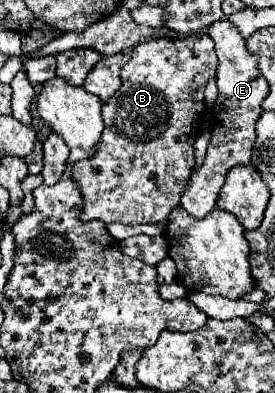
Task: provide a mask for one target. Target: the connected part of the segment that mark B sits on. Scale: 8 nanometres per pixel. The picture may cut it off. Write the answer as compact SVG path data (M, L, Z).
M205 32L185 38L149 38L133 48L131 60L121 70L121 88L109 102L103 102L105 130L95 146L95 154L71 166L71 178L77 182L83 196L83 222L159 224L169 220L169 212L179 204L183 188L195 168L193 142L205 112L203 88L207 80L215 76L215 68L217 54L213 50L213 40Z

